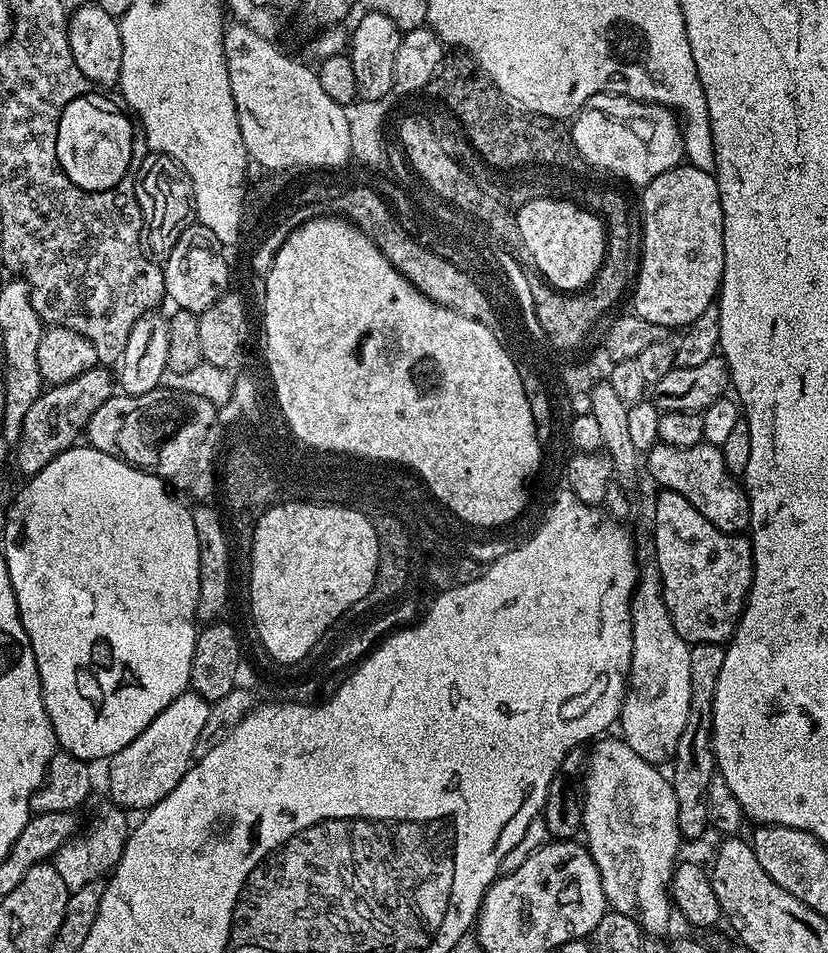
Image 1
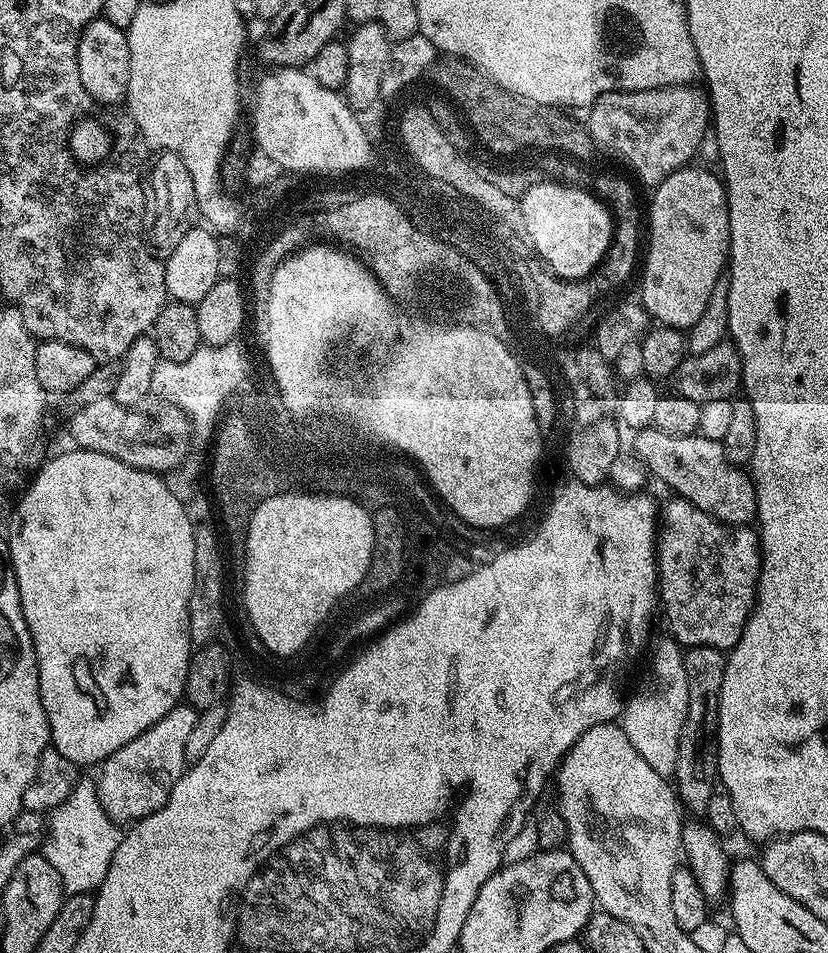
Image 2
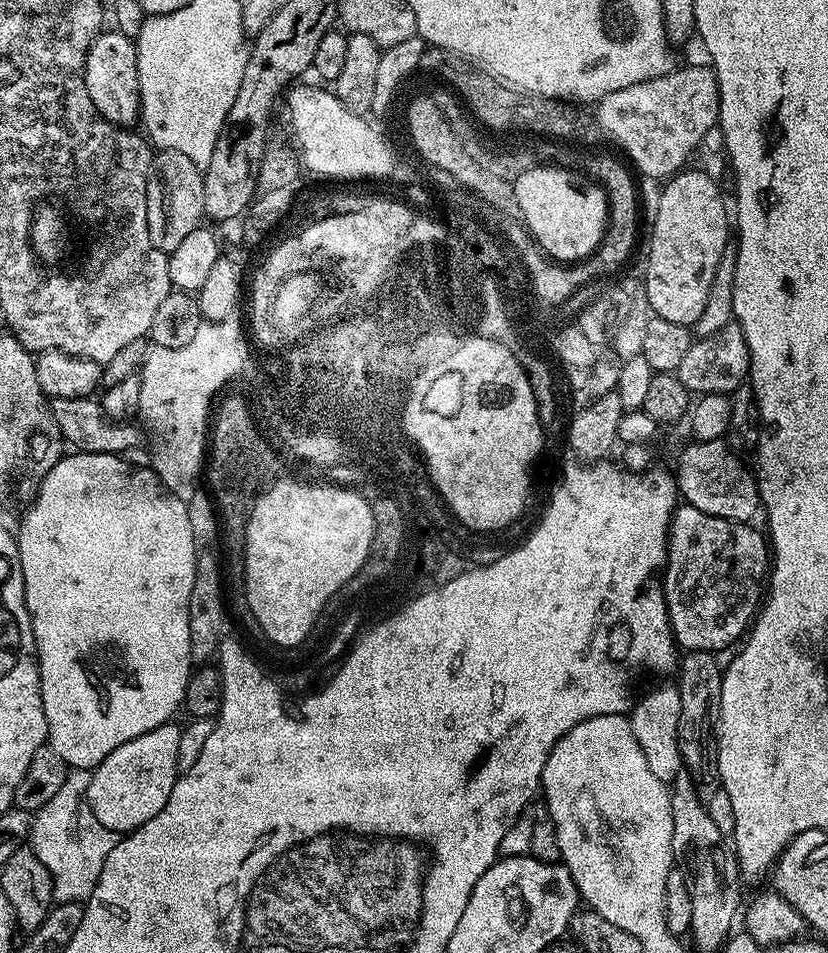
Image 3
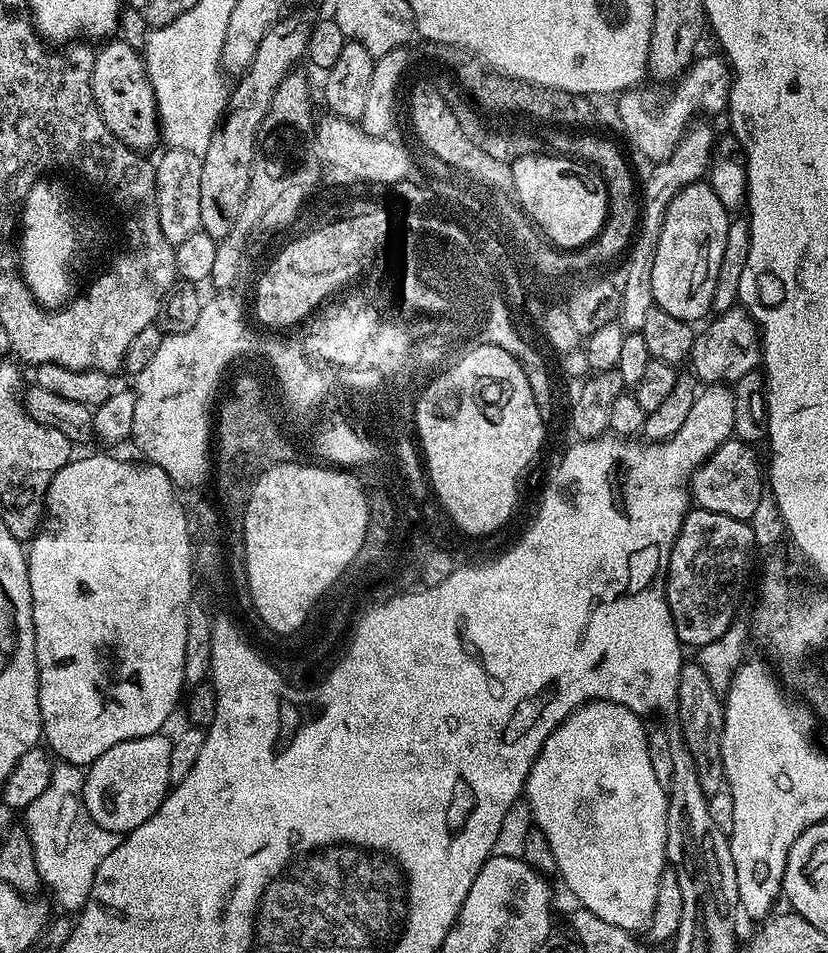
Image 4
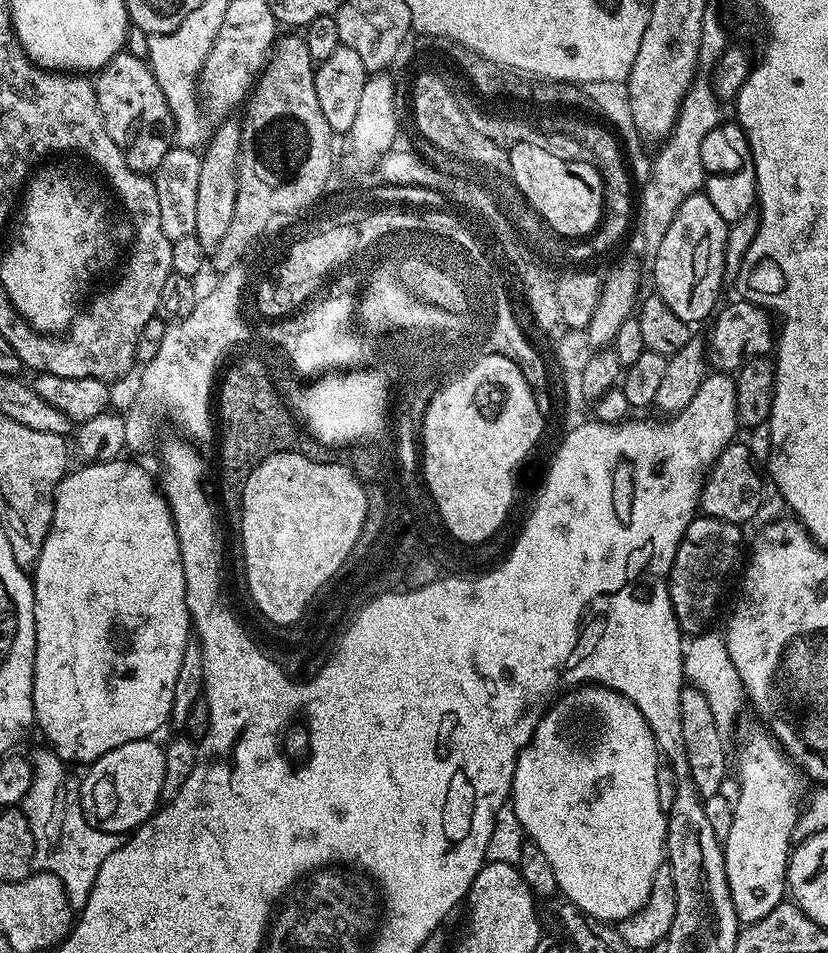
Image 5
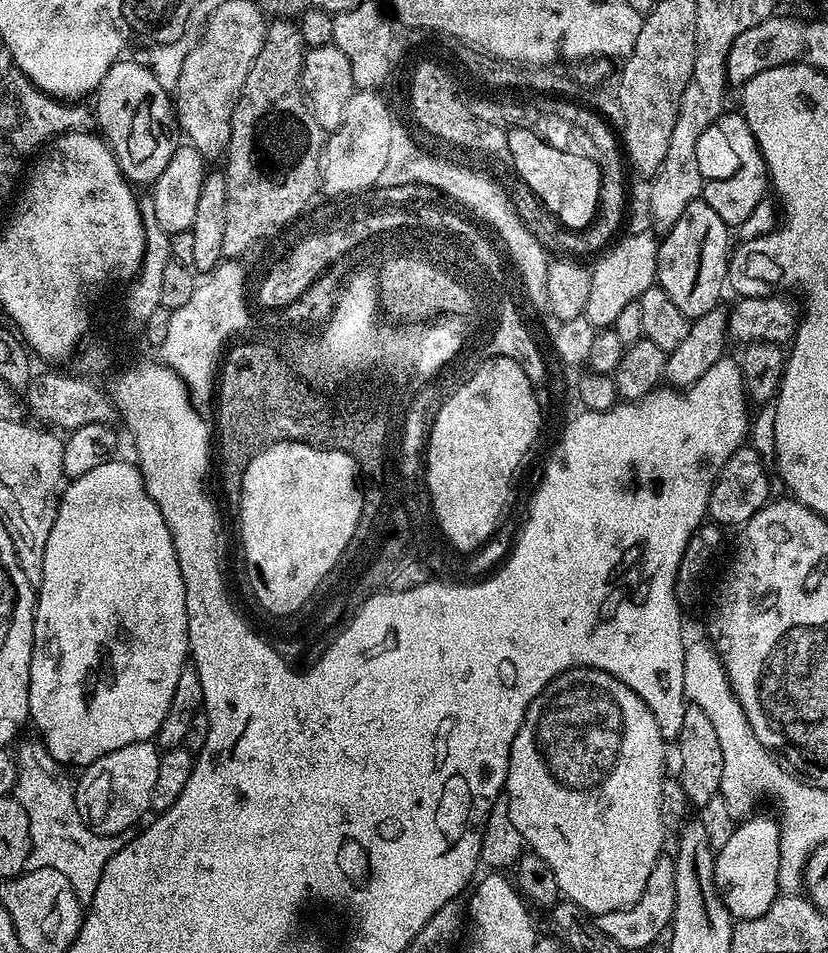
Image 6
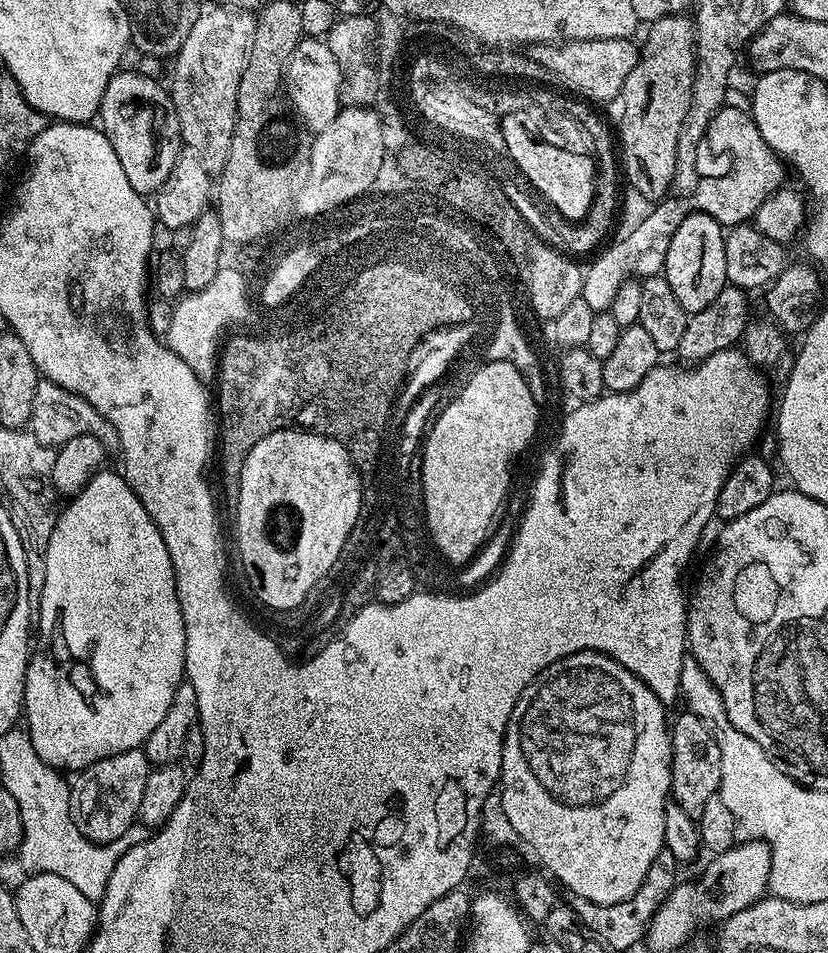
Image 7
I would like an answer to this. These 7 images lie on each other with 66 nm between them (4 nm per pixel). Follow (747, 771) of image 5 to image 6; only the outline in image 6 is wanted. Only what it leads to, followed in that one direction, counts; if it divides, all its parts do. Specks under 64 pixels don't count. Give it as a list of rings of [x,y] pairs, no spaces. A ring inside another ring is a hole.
[[[749,815],[743,822],[737,823],[726,846],[716,852],[716,888],[724,899],[726,910],[736,922],[753,920],[766,914],[781,891],[778,882],[780,826],[773,817],[771,820],[768,816],[756,815]]]

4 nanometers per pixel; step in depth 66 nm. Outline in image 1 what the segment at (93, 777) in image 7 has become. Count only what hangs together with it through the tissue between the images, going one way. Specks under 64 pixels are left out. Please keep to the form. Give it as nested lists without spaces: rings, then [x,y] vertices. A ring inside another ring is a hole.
[[[187,691],[182,693],[130,746],[122,746],[118,754],[114,754],[107,761],[108,767],[108,792],[111,803],[117,808],[131,810],[140,808],[147,810],[153,808],[182,778],[194,763],[194,742],[198,742],[198,733],[208,717],[209,701],[203,700],[197,692]]]

